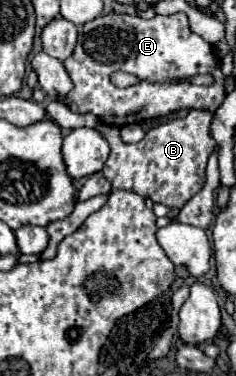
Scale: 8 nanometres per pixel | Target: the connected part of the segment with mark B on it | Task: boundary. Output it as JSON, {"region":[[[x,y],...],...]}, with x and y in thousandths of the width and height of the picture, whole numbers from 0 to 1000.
{"region":[[[792,298],[784,309],[742,309],[657,330],[581,383],[521,383],[487,335],[411,330],[403,346],[419,346],[419,356],[436,356],[470,388],[462,426],[428,457],[479,489],[479,500],[547,505],[606,527],[640,527],[665,543],[733,548],[742,564],[716,574],[742,585],[775,543],[818,527],[869,489],[877,415],[919,388],[886,362],[886,324],[894,298]]]}

